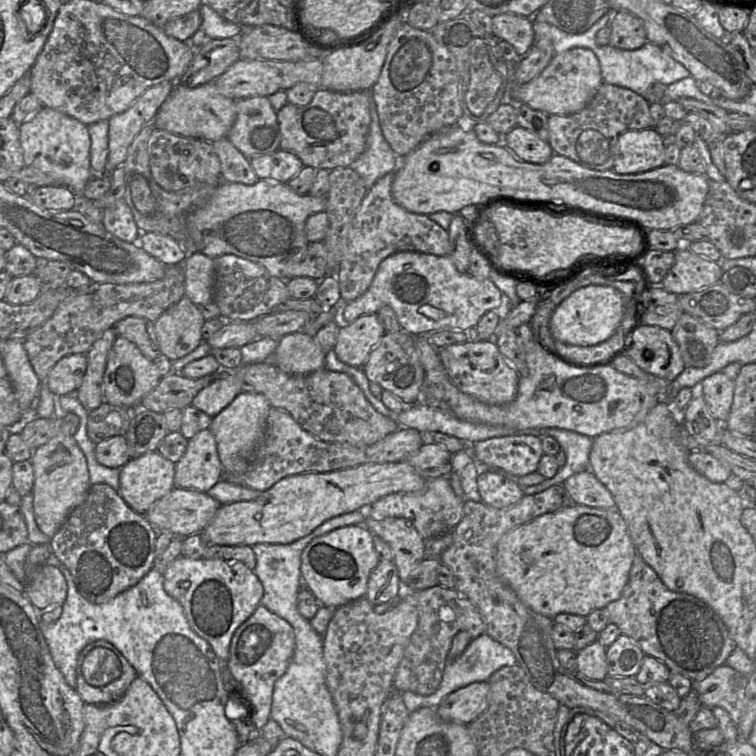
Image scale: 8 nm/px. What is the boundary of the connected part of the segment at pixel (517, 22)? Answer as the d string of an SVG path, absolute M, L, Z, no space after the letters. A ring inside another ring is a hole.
M500 14L492 17L492 34L510 43L516 52L525 56L535 43L532 18L517 14Z

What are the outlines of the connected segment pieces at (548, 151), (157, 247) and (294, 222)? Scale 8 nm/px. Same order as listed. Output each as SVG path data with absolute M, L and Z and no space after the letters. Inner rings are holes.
M519 126L514 127L504 137L506 148L514 157L525 162L544 164L555 154L548 141L543 141L537 135Z
M141 232L139 246L164 265L182 263L188 254L173 238L154 232Z
M259 179L253 185L221 182L204 206L188 214L187 230L196 251L212 258L232 254L260 264L272 276L287 281L288 269L300 263L310 244L305 234L307 219L313 214L325 211L326 207L326 197L299 195L287 183L263 179Z

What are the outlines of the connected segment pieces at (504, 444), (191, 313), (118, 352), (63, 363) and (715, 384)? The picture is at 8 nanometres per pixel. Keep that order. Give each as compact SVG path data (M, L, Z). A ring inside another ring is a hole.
M515 434L479 441L473 445L473 454L492 470L525 476L537 471L544 452L540 437Z
M188 297L166 309L154 322L160 351L170 361L191 353L203 341L201 329L205 319Z
M117 336L109 352L103 377L104 401L121 407L138 408L144 396L159 383L162 376L153 361L128 339Z
M85 353L69 354L62 357L51 369L46 384L57 395L75 394L87 369Z
M722 371L716 372L702 380L699 393L711 415L719 422L727 421L733 403L734 381Z

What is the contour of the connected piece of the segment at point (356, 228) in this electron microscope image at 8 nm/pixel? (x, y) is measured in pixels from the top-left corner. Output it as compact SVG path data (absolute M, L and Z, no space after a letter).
M394 172L378 179L368 190L348 234L348 248L335 276L341 299L352 302L371 286L376 272L386 258L399 252L419 252L435 256L450 253L449 234L427 215L415 214L399 206L392 196Z

